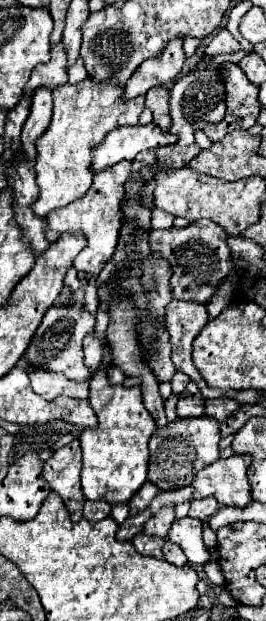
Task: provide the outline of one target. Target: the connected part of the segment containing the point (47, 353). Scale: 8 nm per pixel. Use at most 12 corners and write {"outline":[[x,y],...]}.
{"outline":[[51,306],[21,362],[83,382],[83,338],[95,318],[83,308]]}

